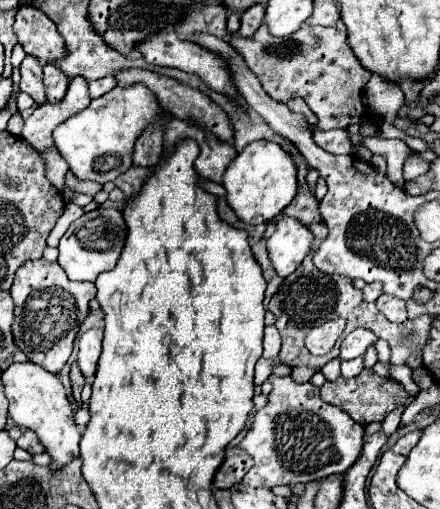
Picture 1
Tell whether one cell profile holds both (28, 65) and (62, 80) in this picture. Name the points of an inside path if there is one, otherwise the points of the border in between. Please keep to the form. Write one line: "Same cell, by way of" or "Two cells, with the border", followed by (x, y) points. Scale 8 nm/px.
Two cells, with the border (42, 65), (44, 72), (43, 84), (45, 87), (45, 92), (48, 101)

